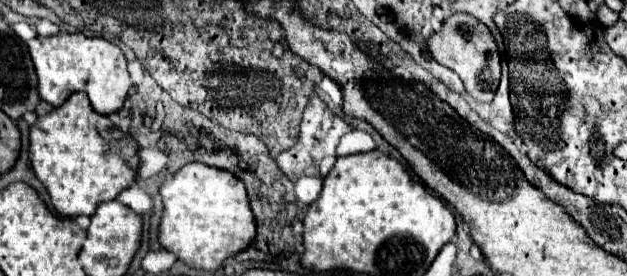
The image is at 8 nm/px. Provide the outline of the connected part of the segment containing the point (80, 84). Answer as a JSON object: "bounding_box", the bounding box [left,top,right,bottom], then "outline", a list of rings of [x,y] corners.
{"bounding_box":[28,32,132,114],"outline":[[[60,32],[56,36],[36,36],[28,42],[32,62],[38,74],[38,92],[40,98],[52,106],[60,106],[72,92],[86,92],[90,104],[100,114],[118,112],[132,88],[130,74],[126,70],[126,58],[122,50],[104,38],[86,38],[76,32]]]}

